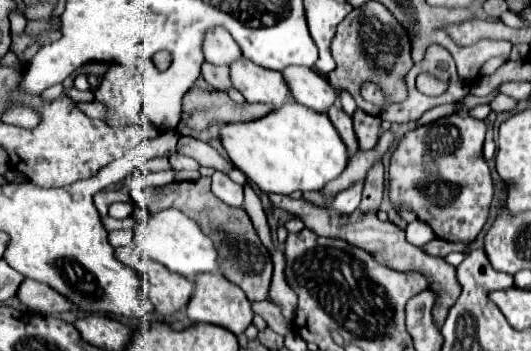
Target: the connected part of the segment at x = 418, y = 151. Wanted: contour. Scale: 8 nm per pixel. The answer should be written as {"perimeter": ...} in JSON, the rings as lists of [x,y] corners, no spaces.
{"perimeter":[[[465,112],[451,114],[439,118],[427,126],[421,126],[409,134],[405,134],[393,156],[389,166],[389,198],[393,204],[407,204],[417,212],[417,218],[427,222],[435,236],[447,242],[473,242],[477,234],[489,220],[489,208],[493,202],[493,180],[489,166],[483,158],[483,140],[487,126],[483,120],[477,120]]]}

